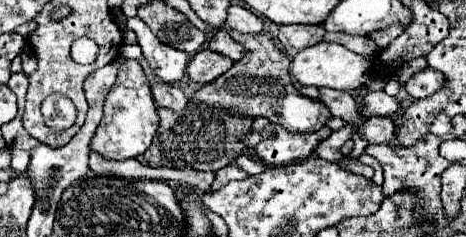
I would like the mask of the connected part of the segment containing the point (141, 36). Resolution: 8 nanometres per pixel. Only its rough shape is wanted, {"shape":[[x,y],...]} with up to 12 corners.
{"shape":[[138,16],[136,32],[152,72],[168,84],[184,76],[188,56],[164,46]]}

